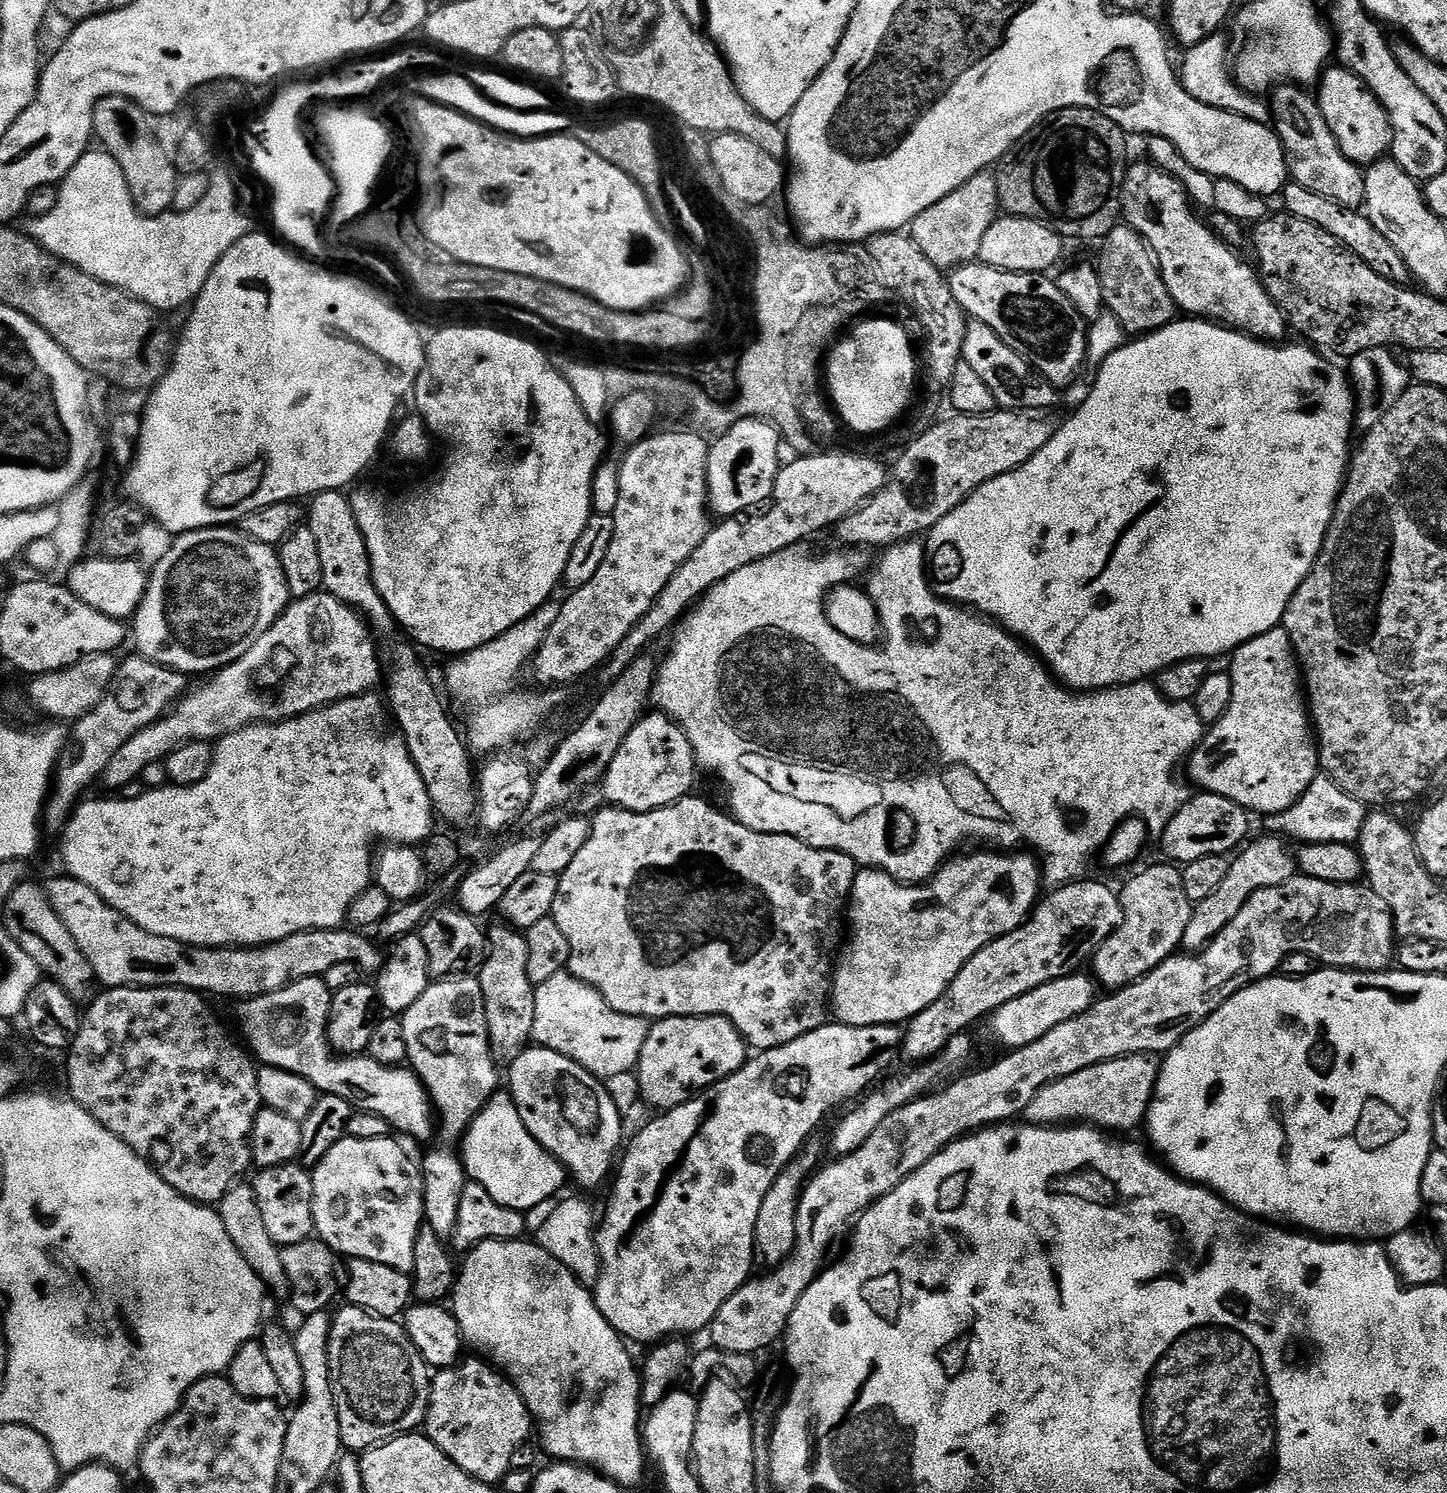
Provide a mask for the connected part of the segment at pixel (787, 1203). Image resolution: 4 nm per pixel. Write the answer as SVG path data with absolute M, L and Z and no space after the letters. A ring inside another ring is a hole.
M813 1138L804 1145L803 1150L798 1153L784 1168L780 1177L770 1186L769 1193L762 1201L762 1210L758 1210L758 1222L756 1223L756 1260L764 1263L765 1269L774 1270L780 1264L786 1262L786 1258L794 1250L796 1235L798 1234L798 1206L800 1196L804 1192L804 1186L812 1179L814 1173L821 1167L819 1139Z

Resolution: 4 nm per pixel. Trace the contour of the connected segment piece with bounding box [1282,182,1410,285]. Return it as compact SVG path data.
M1289 182L1285 186L1282 193L1283 200L1283 211L1287 215L1302 218L1302 222L1314 222L1314 226L1322 226L1326 234L1334 234L1338 242L1354 250L1354 254L1358 254L1358 258L1362 258L1362 262L1366 262L1370 270L1382 274L1382 278L1392 280L1395 284L1407 285L1409 283L1410 273L1406 262L1400 257L1398 250L1390 246L1390 241L1380 231L1374 230L1374 222L1370 222L1363 211L1343 208L1338 202L1330 202L1330 198L1322 198L1322 194L1314 194L1314 190L1306 190L1306 186L1295 182Z

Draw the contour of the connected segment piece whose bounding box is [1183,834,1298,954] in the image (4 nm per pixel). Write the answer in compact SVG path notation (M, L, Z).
M1264 834L1261 840L1254 840L1245 843L1235 853L1230 866L1230 874L1226 874L1222 886L1218 886L1218 890L1214 890L1214 894L1210 894L1210 898L1199 901L1193 907L1190 926L1186 926L1183 943L1183 947L1189 953L1199 952L1208 941L1215 938L1238 915L1238 910L1242 910L1242 906L1246 906L1246 902L1255 892L1270 886L1284 884L1297 875L1298 865L1293 849L1288 849L1289 841L1287 839L1276 834Z

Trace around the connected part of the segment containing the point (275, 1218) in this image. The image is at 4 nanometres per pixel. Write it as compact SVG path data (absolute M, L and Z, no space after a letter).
M299 1162L270 1166L259 1169L251 1177L250 1183L254 1190L254 1198L258 1198L258 1207L262 1213L262 1222L266 1231L281 1249L294 1246L298 1242L313 1239L316 1223L314 1222L314 1186L312 1173L303 1168Z

